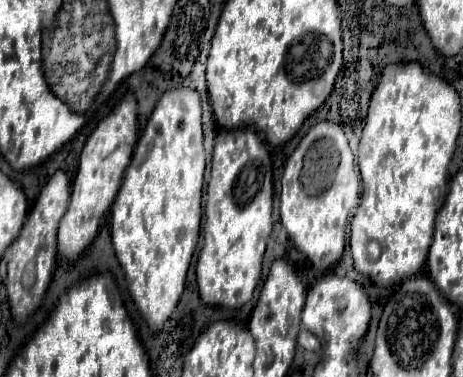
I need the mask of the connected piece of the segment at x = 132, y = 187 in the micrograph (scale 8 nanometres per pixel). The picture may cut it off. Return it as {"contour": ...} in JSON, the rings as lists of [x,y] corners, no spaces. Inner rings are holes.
{"contour":[[[193,87],[165,91],[139,135],[131,163],[111,207],[111,239],[117,259],[125,271],[129,293],[153,331],[159,331],[169,319],[185,287],[185,275],[199,237],[203,171],[205,149],[201,131],[201,97],[197,91],[193,91]]]}

